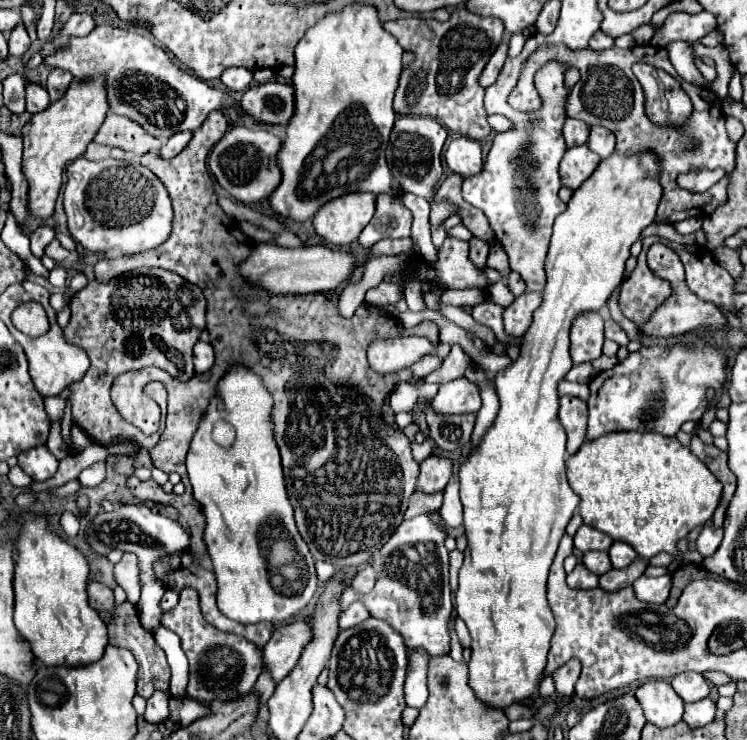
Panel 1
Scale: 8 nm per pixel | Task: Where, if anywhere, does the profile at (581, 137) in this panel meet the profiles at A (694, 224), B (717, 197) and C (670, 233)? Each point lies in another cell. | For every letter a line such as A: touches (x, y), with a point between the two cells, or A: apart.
A: apart
B: touches (579, 119)
C: apart

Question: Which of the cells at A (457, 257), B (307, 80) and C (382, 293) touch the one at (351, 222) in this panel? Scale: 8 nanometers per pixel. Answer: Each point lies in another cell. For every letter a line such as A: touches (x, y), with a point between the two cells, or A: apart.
A: apart
B: touches (342, 195)
C: apart

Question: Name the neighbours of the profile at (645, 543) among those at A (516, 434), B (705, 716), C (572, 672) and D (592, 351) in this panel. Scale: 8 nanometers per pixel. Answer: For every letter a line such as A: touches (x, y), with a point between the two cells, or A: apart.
A: touches (570, 484)
B: apart
C: apart
D: apart

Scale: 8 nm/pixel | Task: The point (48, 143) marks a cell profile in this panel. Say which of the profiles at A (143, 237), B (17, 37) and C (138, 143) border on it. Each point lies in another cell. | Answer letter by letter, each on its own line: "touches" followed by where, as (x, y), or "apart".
A: touches (72, 161)
B: apart
C: touches (101, 125)

